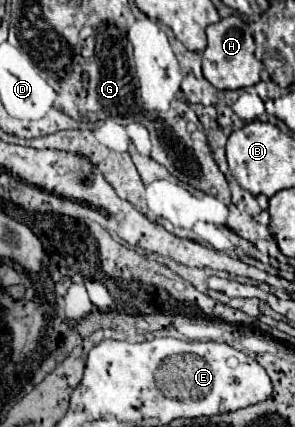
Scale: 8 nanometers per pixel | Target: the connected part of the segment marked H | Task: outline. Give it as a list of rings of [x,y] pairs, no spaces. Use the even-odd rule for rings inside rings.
[[[227,16],[207,26],[207,48],[203,52],[203,76],[219,90],[241,90],[255,86],[261,78],[263,64],[253,56],[255,42],[249,24],[239,16]]]

